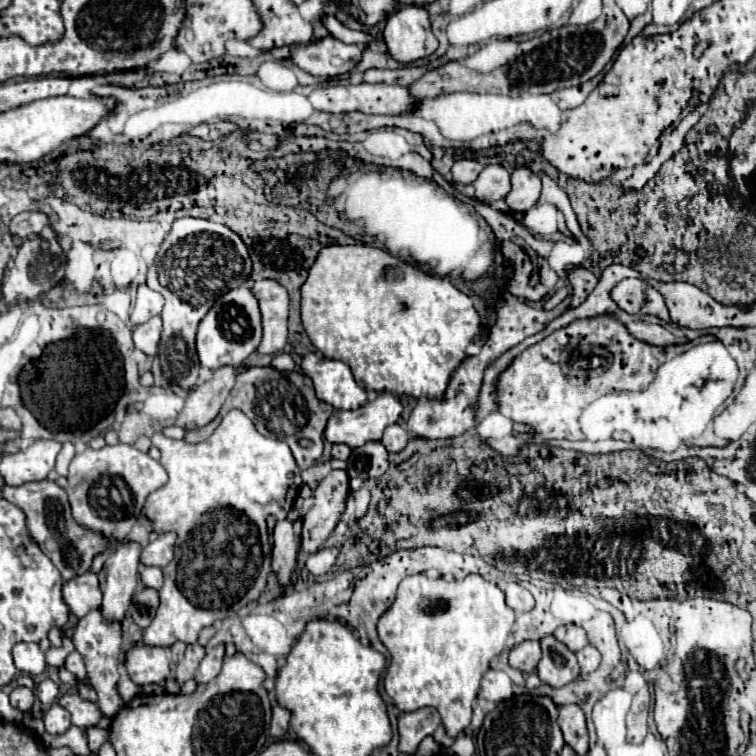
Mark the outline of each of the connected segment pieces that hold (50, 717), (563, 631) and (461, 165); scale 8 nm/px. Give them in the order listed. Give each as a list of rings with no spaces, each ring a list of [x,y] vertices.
[[[53,703],[53,705],[45,711],[43,723],[45,723],[47,733],[51,733],[51,735],[61,735],[61,733],[65,733],[65,731],[71,727],[71,715],[69,715],[69,711],[63,709],[59,703]]]
[[[565,625],[565,627],[559,627],[555,633],[553,633],[559,641],[563,641],[571,651],[579,651],[581,647],[585,647],[589,641],[587,641],[587,633],[577,627],[577,625]]]
[[[457,159],[453,163],[453,181],[469,185],[469,183],[473,183],[477,179],[481,169],[483,169],[483,165],[479,161],[475,161],[475,159]]]

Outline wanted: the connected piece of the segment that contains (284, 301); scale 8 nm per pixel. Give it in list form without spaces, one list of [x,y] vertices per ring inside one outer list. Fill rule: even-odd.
[[[261,279],[255,281],[251,291],[259,301],[263,317],[263,341],[257,351],[263,355],[273,355],[281,351],[287,343],[287,317],[289,317],[287,289],[273,279]]]

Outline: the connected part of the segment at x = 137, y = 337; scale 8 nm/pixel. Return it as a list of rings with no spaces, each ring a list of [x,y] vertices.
[[[153,317],[143,325],[137,325],[133,331],[133,343],[147,355],[157,355],[157,345],[159,345],[159,335],[161,335],[161,319]]]

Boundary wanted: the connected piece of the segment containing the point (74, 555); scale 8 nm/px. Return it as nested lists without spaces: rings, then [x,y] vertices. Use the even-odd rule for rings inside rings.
[[[43,479],[19,487],[5,485],[1,487],[1,495],[25,511],[27,527],[33,539],[37,541],[41,551],[53,561],[53,565],[61,571],[63,579],[71,579],[73,575],[83,575],[85,571],[89,571],[93,557],[111,545],[111,539],[105,539],[93,531],[85,531],[85,527],[75,523],[75,519],[71,517],[67,493],[55,481]],[[49,545],[57,545],[57,547],[49,547]]]

